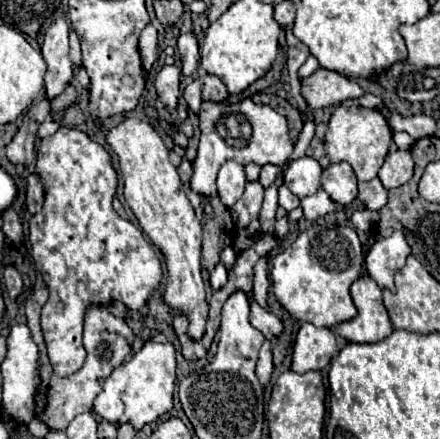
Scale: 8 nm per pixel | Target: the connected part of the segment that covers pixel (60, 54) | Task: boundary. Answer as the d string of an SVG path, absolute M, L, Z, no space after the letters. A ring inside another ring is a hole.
M64 18L50 24L44 44L42 44L42 56L48 64L46 72L46 96L48 100L54 100L58 94L66 90L66 86L72 80L72 62L68 58L68 24Z

